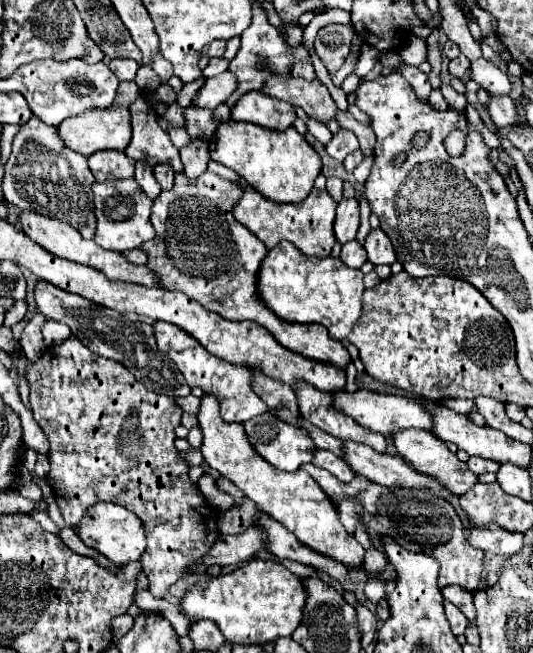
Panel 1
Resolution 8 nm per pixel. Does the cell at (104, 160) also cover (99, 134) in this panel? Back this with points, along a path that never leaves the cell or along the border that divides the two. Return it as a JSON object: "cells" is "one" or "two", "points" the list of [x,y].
{"cells":"two","points":[[88,158],[91,155],[93,155],[93,153],[104,150],[115,150],[124,152]]}

